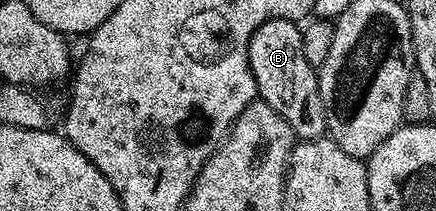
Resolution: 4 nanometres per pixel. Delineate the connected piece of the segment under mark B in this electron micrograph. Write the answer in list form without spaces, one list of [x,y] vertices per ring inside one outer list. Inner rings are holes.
[[[293,19],[264,21],[256,33],[252,33],[248,45],[248,61],[252,77],[256,77],[258,99],[272,105],[276,113],[288,121],[299,140],[321,139],[327,134],[324,101],[320,97],[318,73],[304,57],[303,28]]]

